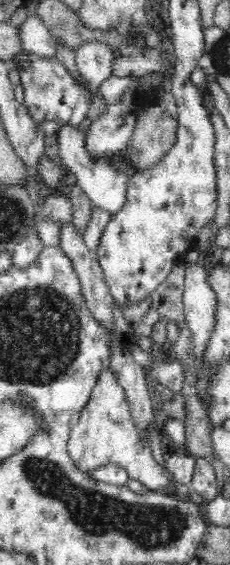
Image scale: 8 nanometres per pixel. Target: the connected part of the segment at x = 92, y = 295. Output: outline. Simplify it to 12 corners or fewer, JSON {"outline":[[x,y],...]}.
{"outline":[[60,223],[58,249],[69,259],[88,308],[113,322],[102,270],[75,225]]}

